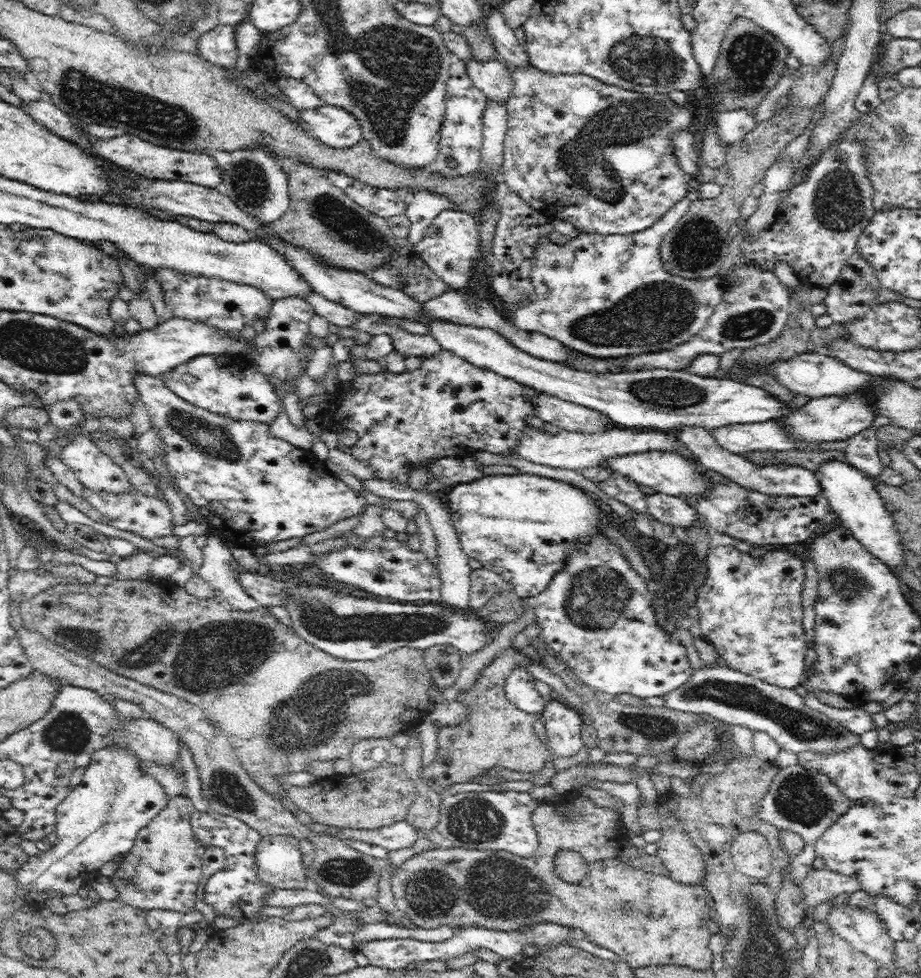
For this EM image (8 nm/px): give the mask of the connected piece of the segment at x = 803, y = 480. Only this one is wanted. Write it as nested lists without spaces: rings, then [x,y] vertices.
[[[682,427],[678,429],[680,443],[685,444],[690,452],[697,458],[703,470],[711,470],[740,484],[740,486],[766,493],[770,496],[816,496],[822,493],[818,474],[801,466],[789,465],[784,462],[777,465],[756,466],[750,462],[745,455],[729,452],[716,443],[711,431],[700,427]]]

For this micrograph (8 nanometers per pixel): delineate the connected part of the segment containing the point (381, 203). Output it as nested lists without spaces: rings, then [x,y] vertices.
[[[327,172],[324,176],[352,201],[382,218],[404,214],[407,210],[407,202],[400,199],[392,190],[374,188],[338,172]]]

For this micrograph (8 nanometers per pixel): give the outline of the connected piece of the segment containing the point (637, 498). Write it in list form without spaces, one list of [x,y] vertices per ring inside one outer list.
[[[612,474],[608,479],[597,483],[597,486],[608,496],[624,503],[632,510],[640,513],[647,512],[645,501],[646,494],[640,491],[638,483],[624,475]]]

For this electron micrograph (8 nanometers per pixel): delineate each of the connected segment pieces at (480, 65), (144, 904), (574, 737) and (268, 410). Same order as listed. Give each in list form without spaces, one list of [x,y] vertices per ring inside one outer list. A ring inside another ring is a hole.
[[[470,57],[465,61],[465,65],[470,80],[486,95],[487,99],[505,104],[511,97],[512,68],[500,57],[487,61],[478,61]]]
[[[186,794],[169,798],[166,806],[141,828],[133,847],[124,855],[111,881],[119,892],[118,900],[134,908],[155,908],[189,913],[195,905],[195,892],[202,874],[199,840],[194,838],[191,816],[193,802]]]
[[[548,697],[546,702],[541,715],[546,727],[548,748],[553,755],[574,756],[583,747],[580,730],[586,720],[584,714],[564,701]]]
[[[200,355],[190,362],[179,364],[160,376],[166,386],[186,400],[210,412],[226,415],[235,421],[274,422],[284,411],[282,401],[274,393],[272,383],[246,355]]]

